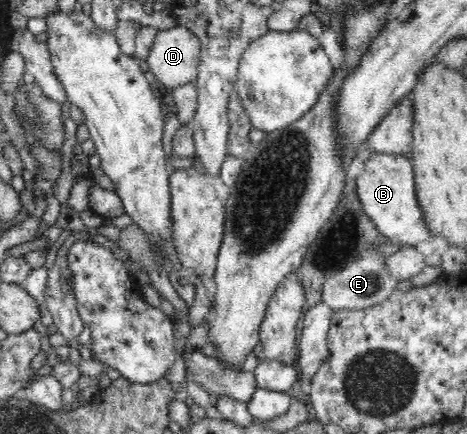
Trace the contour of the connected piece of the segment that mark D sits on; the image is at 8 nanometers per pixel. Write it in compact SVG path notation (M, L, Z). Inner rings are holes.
M177 25L157 33L146 58L152 71L167 89L195 82L201 62L200 39L189 28Z

